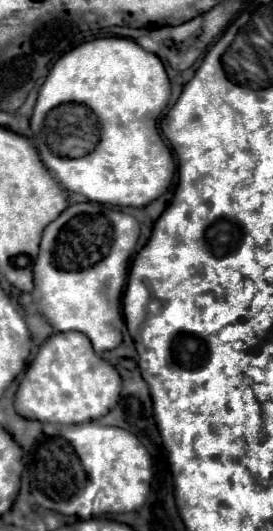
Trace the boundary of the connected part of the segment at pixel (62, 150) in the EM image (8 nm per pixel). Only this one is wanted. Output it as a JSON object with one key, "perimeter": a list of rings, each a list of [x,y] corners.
{"perimeter":[[[97,38],[69,50],[47,74],[31,116],[33,142],[41,162],[63,188],[91,202],[147,206],[169,188],[175,174],[173,156],[157,130],[157,120],[169,102],[169,94],[171,86],[161,60],[129,38]]]}

